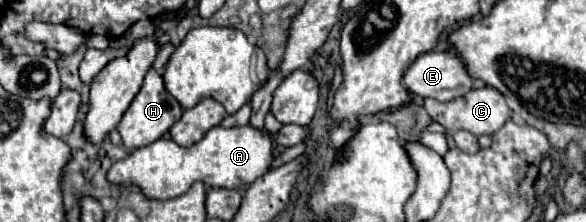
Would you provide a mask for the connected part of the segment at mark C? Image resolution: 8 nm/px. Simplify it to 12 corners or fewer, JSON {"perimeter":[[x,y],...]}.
{"perimeter":[[493,87],[439,103],[425,99],[433,121],[449,131],[493,135],[511,119]]}

